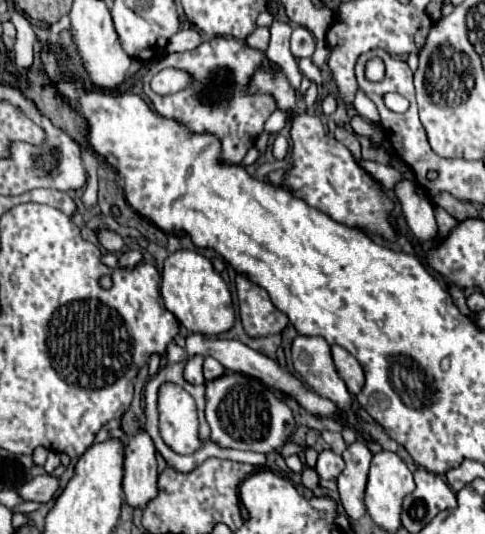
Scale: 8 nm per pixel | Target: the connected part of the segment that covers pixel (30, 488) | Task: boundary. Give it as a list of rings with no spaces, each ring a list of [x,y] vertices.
[[[45,474],[45,476],[37,476],[37,478],[29,480],[27,484],[23,484],[19,494],[23,496],[23,500],[47,504],[53,498],[53,494],[57,492],[57,488],[59,488],[59,478]]]

